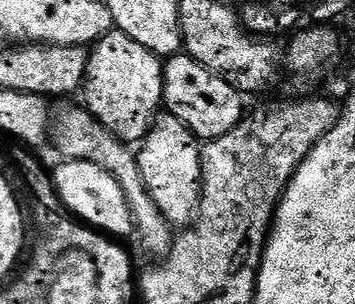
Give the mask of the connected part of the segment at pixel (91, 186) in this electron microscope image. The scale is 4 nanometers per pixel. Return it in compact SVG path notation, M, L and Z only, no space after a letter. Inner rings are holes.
M69 161L54 169L54 189L64 200L63 208L69 214L75 215L81 222L91 228L116 239L133 232L132 212L126 203L126 195L122 187L118 187L116 180L95 161ZM77 213L77 214L76 214Z

